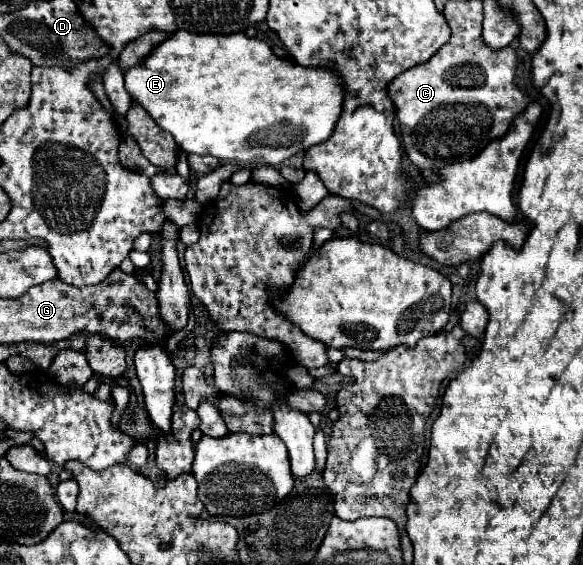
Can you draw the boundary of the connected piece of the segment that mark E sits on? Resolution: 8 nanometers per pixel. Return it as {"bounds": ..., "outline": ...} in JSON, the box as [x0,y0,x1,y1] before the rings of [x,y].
{"bounds":[125,31,345,167],"outline":[[[177,31],[177,33],[169,35],[167,41],[157,45],[153,49],[153,53],[143,59],[143,63],[139,63],[137,67],[125,71],[125,87],[127,87],[129,95],[133,97],[133,101],[141,103],[145,107],[145,111],[155,119],[155,123],[175,137],[177,145],[185,153],[215,155],[217,159],[233,159],[233,161],[237,161],[241,165],[249,165],[249,167],[257,167],[257,165],[251,165],[251,163],[279,165],[281,161],[293,157],[297,151],[307,151],[313,145],[325,143],[331,137],[331,133],[333,133],[333,129],[335,129],[335,125],[339,121],[339,115],[343,111],[343,95],[345,95],[345,91],[343,91],[345,81],[343,81],[343,77],[337,71],[331,71],[329,67],[301,67],[301,65],[297,65],[297,63],[293,63],[289,59],[279,59],[265,41],[247,37],[245,33],[199,35],[199,33],[189,33],[189,31]]]}

